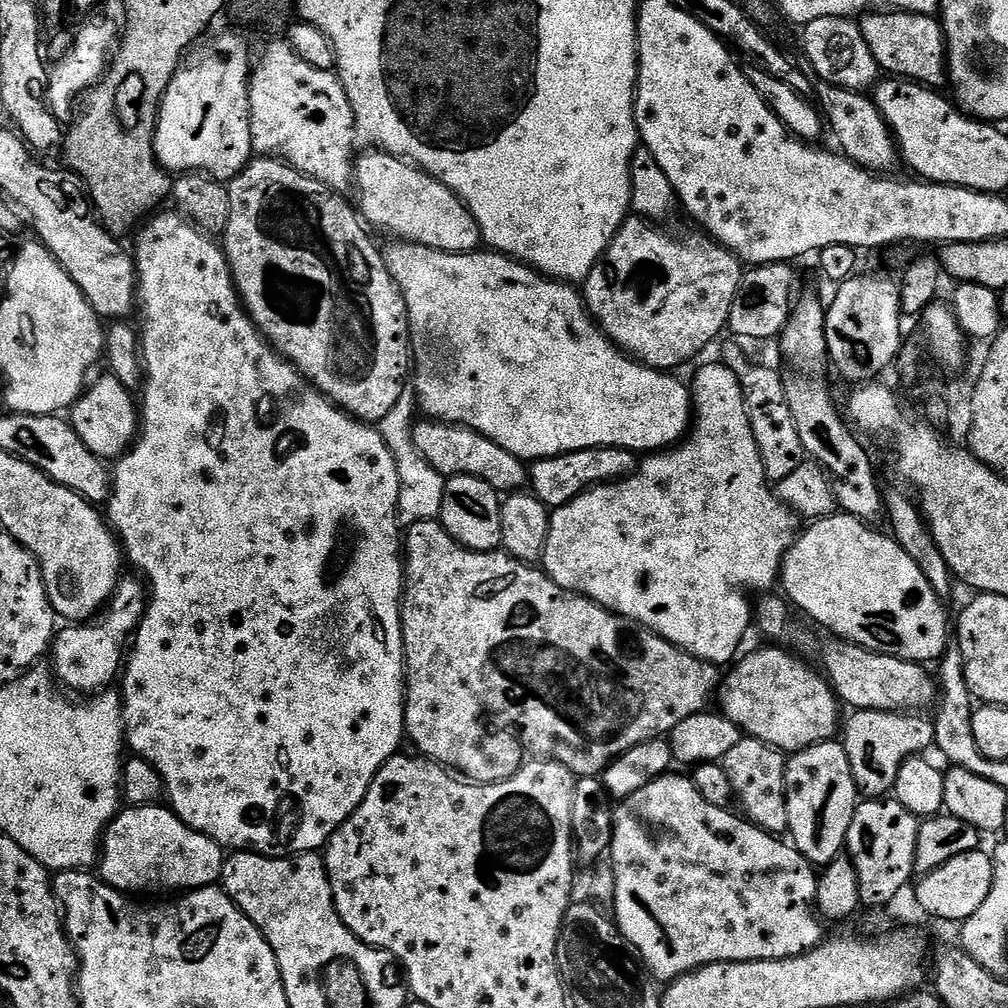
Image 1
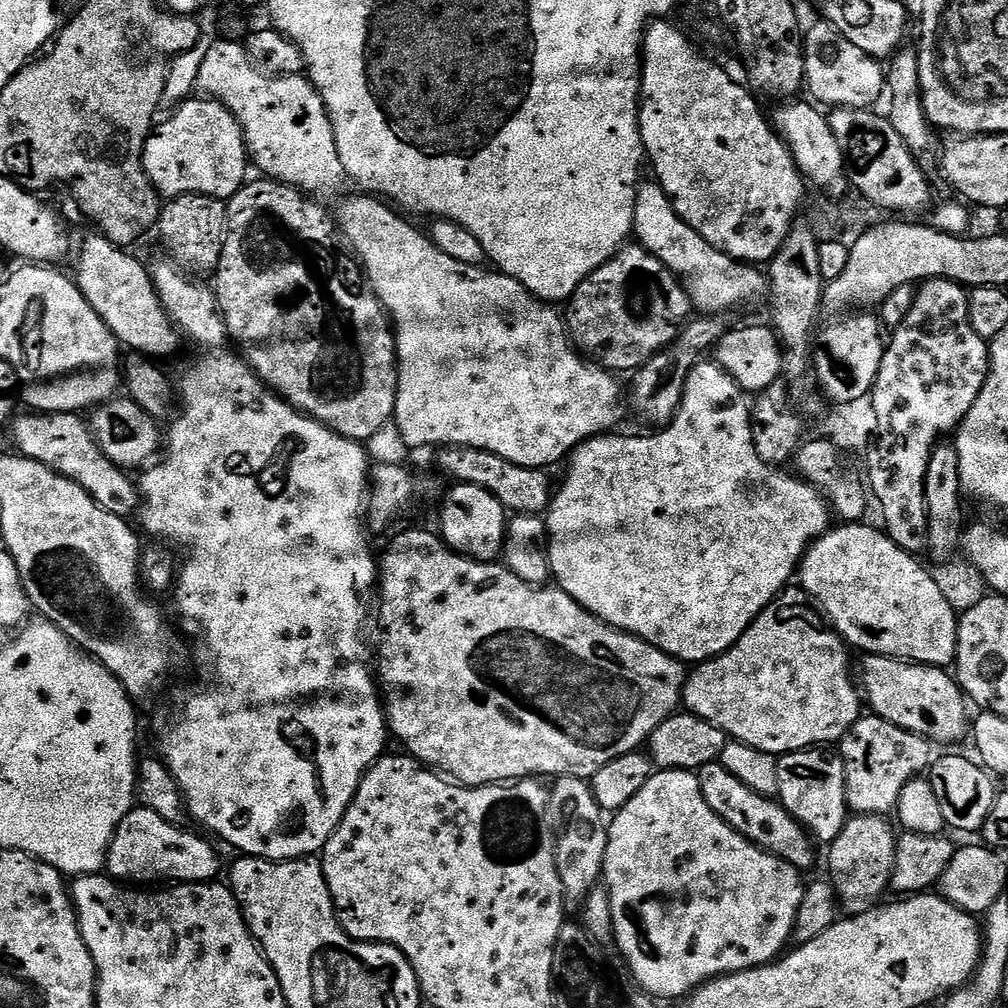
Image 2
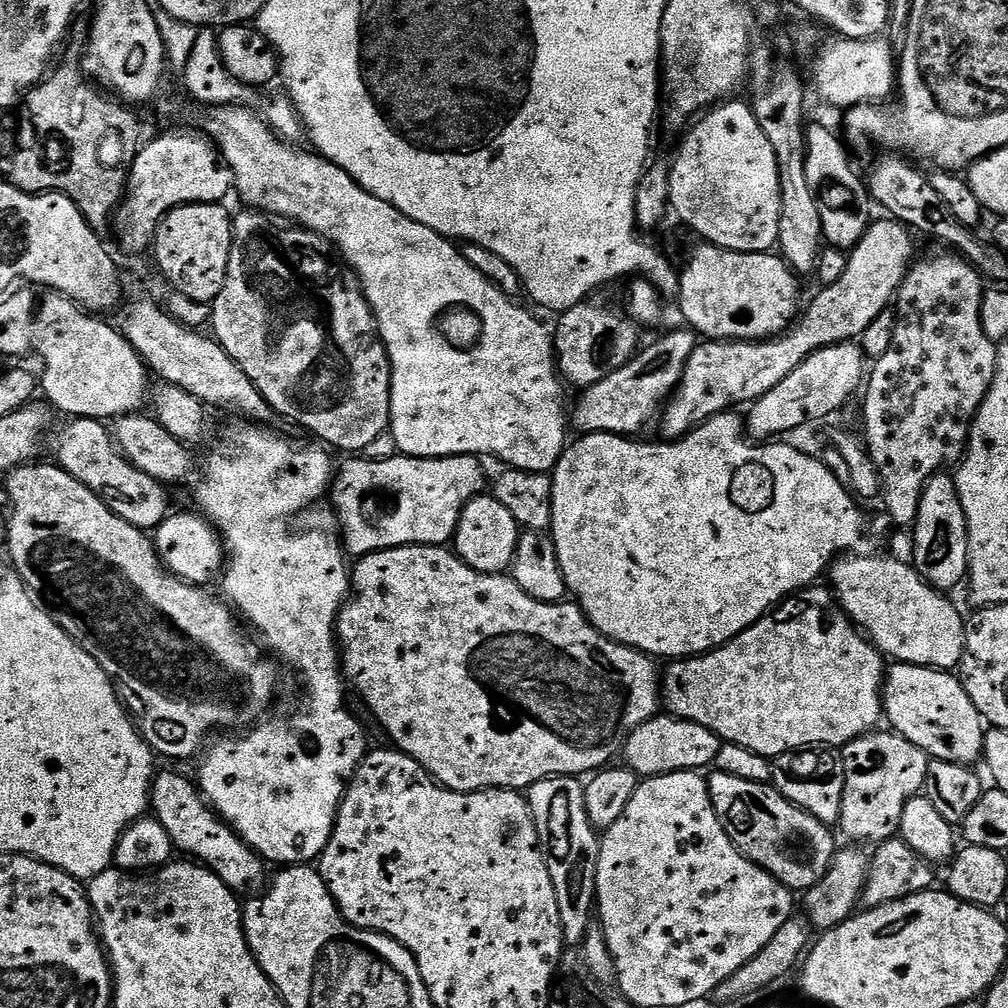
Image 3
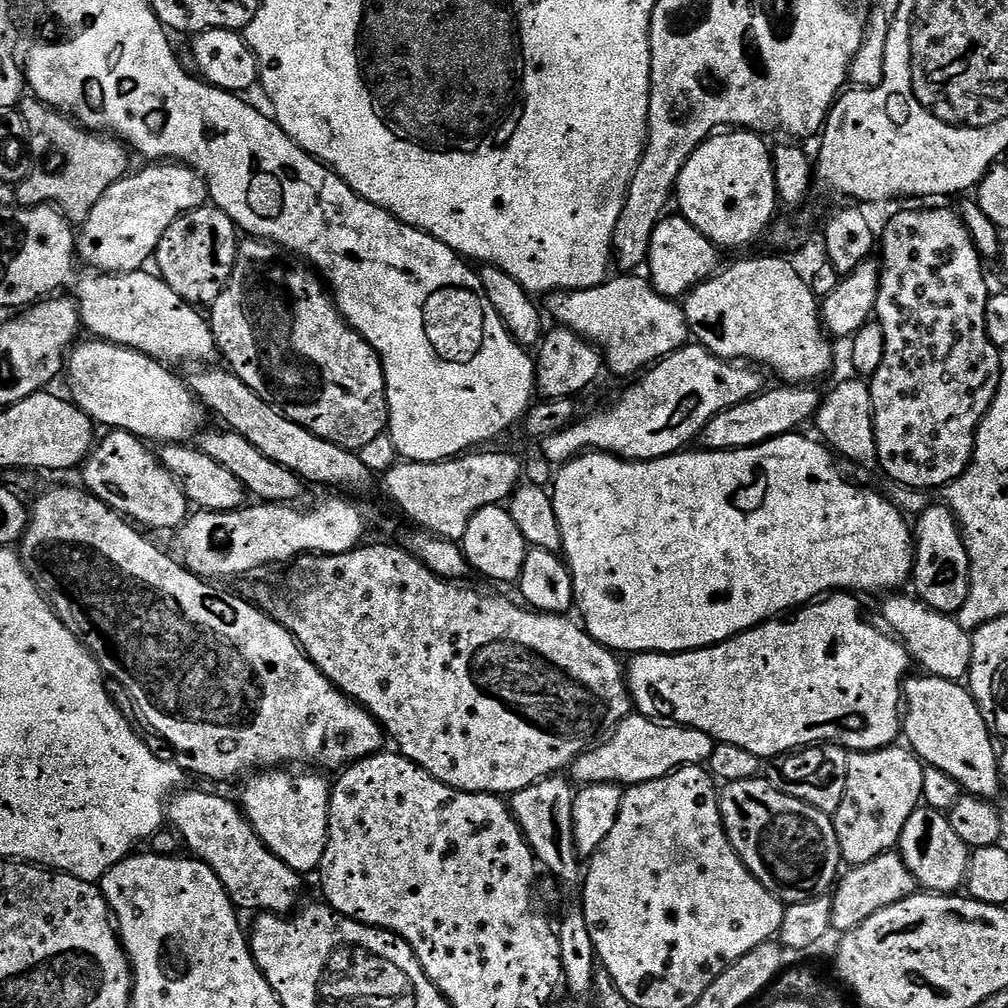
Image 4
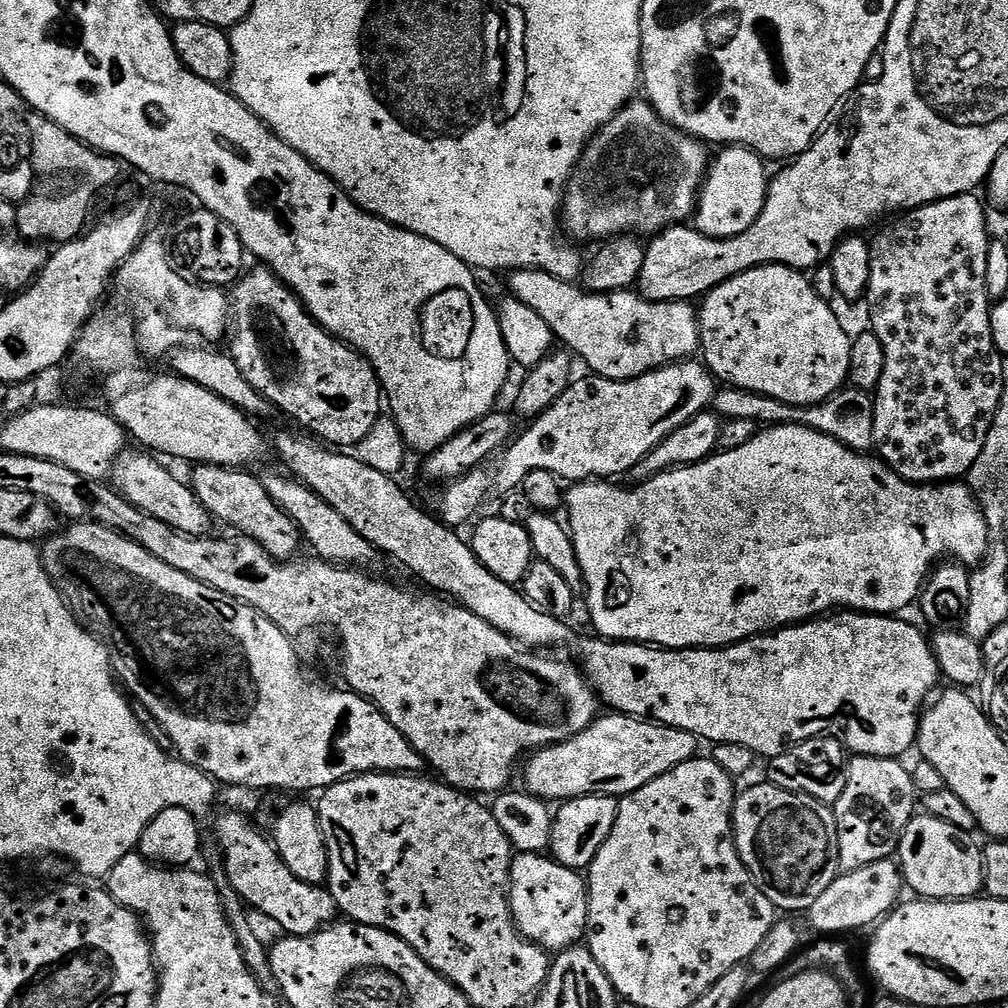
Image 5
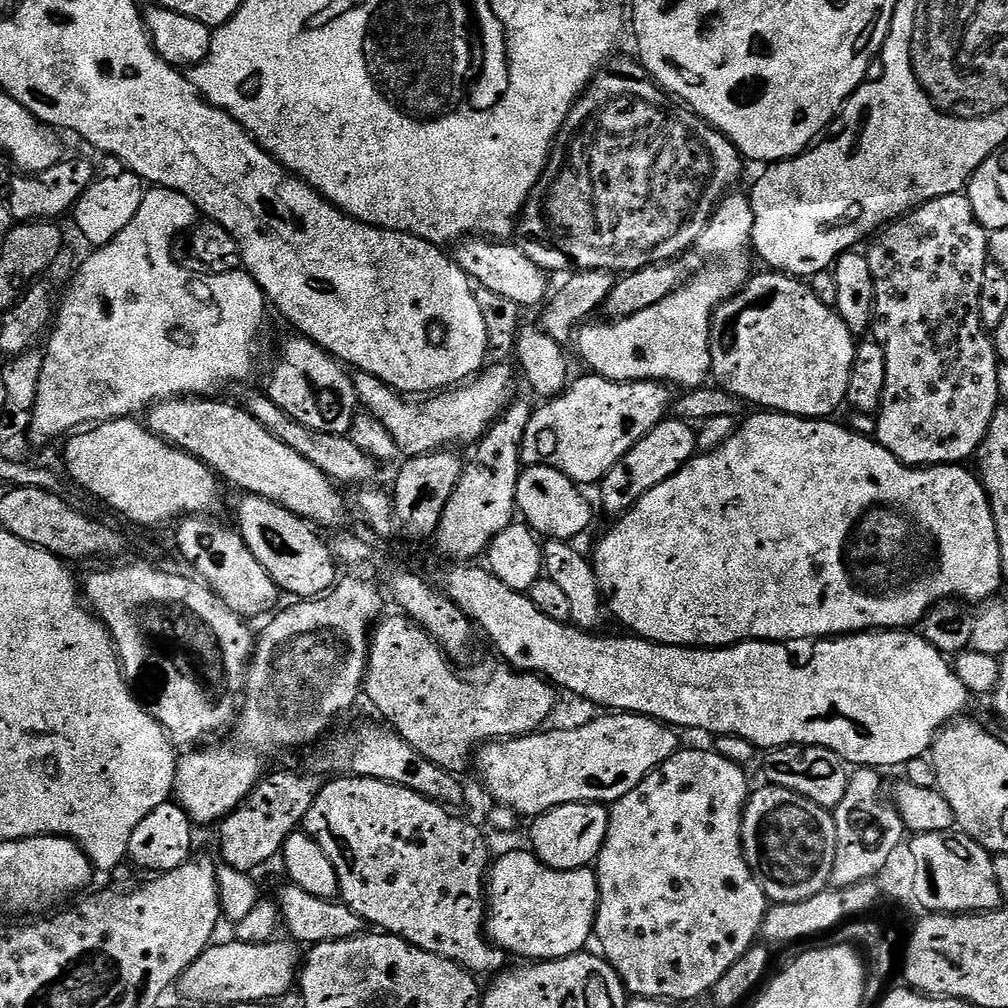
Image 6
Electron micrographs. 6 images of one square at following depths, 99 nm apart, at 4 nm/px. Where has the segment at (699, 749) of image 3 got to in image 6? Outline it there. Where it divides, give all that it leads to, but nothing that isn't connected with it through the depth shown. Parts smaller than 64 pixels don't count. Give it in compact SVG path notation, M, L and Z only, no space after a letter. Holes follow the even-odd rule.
M600 714L589 724L577 728L556 728L553 732L541 730L527 736L514 736L507 740L489 742L474 756L474 768L480 771L484 788L496 799L501 808L509 808L517 817L535 818L551 808L563 804L602 804L611 806L634 786L638 786L662 762L666 762L678 751L677 733L669 725L650 716L635 714Z

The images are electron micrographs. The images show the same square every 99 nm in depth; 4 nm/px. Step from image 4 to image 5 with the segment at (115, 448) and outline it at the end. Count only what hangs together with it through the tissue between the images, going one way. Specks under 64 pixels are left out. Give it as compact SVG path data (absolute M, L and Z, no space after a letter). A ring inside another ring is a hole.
M128 454L117 463L114 469L114 487L116 491L121 492L131 504L138 506L138 510L142 510L154 518L159 518L161 522L166 522L166 526L174 526L174 530L188 532L191 536L203 537L205 533L207 533L204 531L210 526L213 527L214 524L210 513L202 507L199 498L193 494L191 487L189 487L185 481L183 484L170 469L163 468L163 466L159 464L161 461L157 459L155 455L144 455L148 456L131 456L131 454Z

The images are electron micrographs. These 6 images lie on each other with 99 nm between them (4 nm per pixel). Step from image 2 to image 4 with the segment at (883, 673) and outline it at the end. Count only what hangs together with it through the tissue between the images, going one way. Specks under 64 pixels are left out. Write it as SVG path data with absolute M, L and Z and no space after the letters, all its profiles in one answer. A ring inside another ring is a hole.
M931 674L919 675L913 675L905 683L902 693L903 703L906 705L902 716L902 732L906 740L908 736L907 743L911 751L925 765L950 774L950 778L958 781L965 793L996 798L1002 783L1000 756L995 744L997 741L971 691L955 680L944 680Z

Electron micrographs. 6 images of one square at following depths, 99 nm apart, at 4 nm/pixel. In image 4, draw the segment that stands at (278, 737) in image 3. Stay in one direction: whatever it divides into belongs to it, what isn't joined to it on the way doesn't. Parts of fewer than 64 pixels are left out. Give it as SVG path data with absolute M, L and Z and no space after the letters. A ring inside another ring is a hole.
M260 770L243 781L245 782L244 800L242 799L244 815L254 826L258 838L275 856L282 858L286 866L290 866L295 872L301 874L315 873L319 869L328 845L330 784L319 775L323 776L316 770Z

